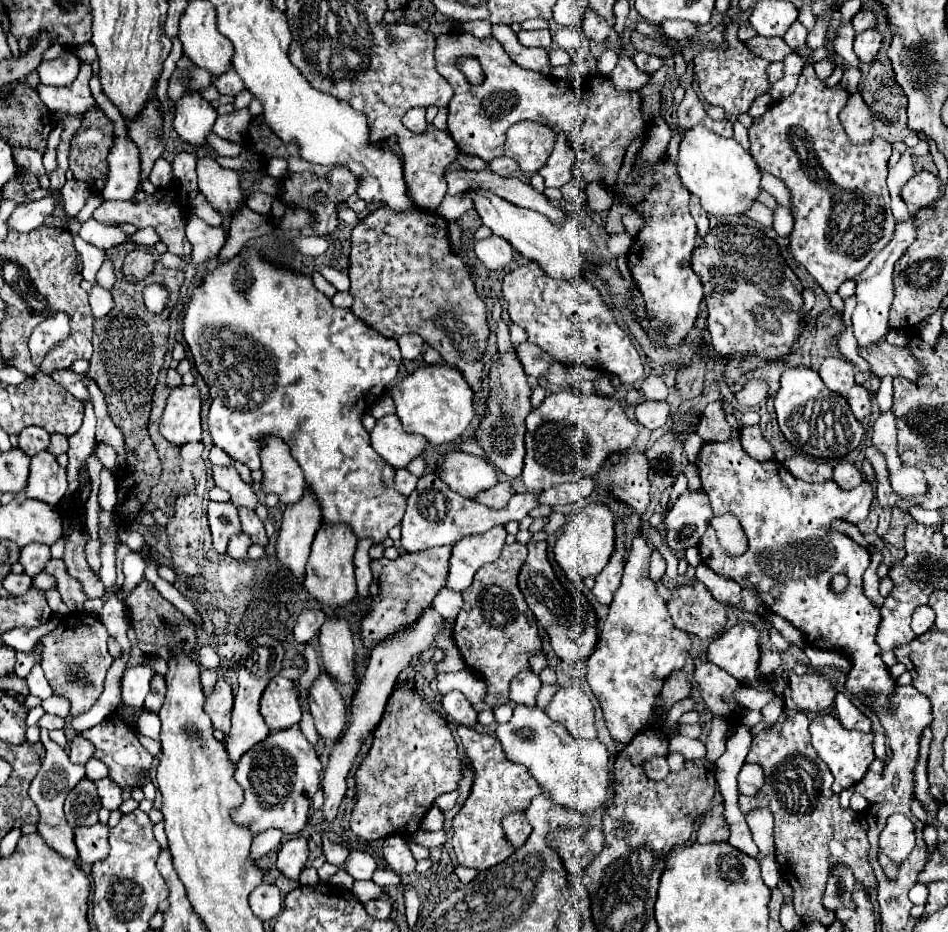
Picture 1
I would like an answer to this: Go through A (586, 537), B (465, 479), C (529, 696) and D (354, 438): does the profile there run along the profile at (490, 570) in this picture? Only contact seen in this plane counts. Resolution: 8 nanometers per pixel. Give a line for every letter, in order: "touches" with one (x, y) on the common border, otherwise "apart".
A: apart
B: apart
C: touches (511, 680)
D: apart

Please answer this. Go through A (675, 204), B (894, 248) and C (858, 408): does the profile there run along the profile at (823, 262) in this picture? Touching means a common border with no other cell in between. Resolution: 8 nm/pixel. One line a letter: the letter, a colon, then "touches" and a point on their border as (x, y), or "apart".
A: apart
B: touches (878, 251)
C: apart

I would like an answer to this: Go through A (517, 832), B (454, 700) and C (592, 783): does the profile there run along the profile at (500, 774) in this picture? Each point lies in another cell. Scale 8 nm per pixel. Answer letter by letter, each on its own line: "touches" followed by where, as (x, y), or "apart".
A: touches (504, 829)
B: touches (465, 725)
C: touches (518, 762)

